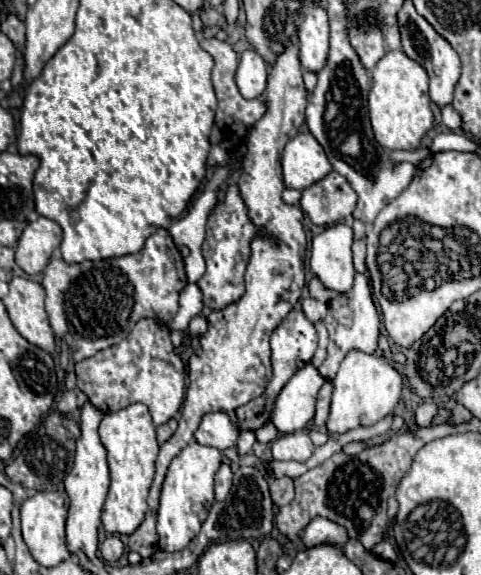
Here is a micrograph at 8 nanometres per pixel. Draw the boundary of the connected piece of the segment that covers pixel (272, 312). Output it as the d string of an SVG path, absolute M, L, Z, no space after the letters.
M296 37L290 39L284 53L278 55L274 67L270 69L268 87L264 93L268 111L266 115L254 123L248 135L248 151L242 159L240 173L240 195L248 207L250 219L254 225L268 233L270 237L254 239L254 255L250 255L244 275L245 293L238 303L224 307L222 311L214 311L208 317L208 331L200 337L200 351L190 357L188 377L190 385L186 391L182 417L178 421L178 431L164 445L160 445L160 453L156 457L156 475L148 495L148 513L142 525L130 535L130 551L138 551L142 557L150 557L158 549L158 533L156 533L156 513L162 481L170 461L192 441L188 437L194 433L202 421L202 417L210 411L234 411L240 405L256 399L264 393L270 377L270 333L278 327L278 323L290 313L290 309L300 299L304 287L304 257L306 257L306 235L304 235L304 213L298 205L286 205L282 201L284 181L280 157L284 145L298 135L298 127L304 123L306 111L306 87L302 81L302 65L298 59Z

